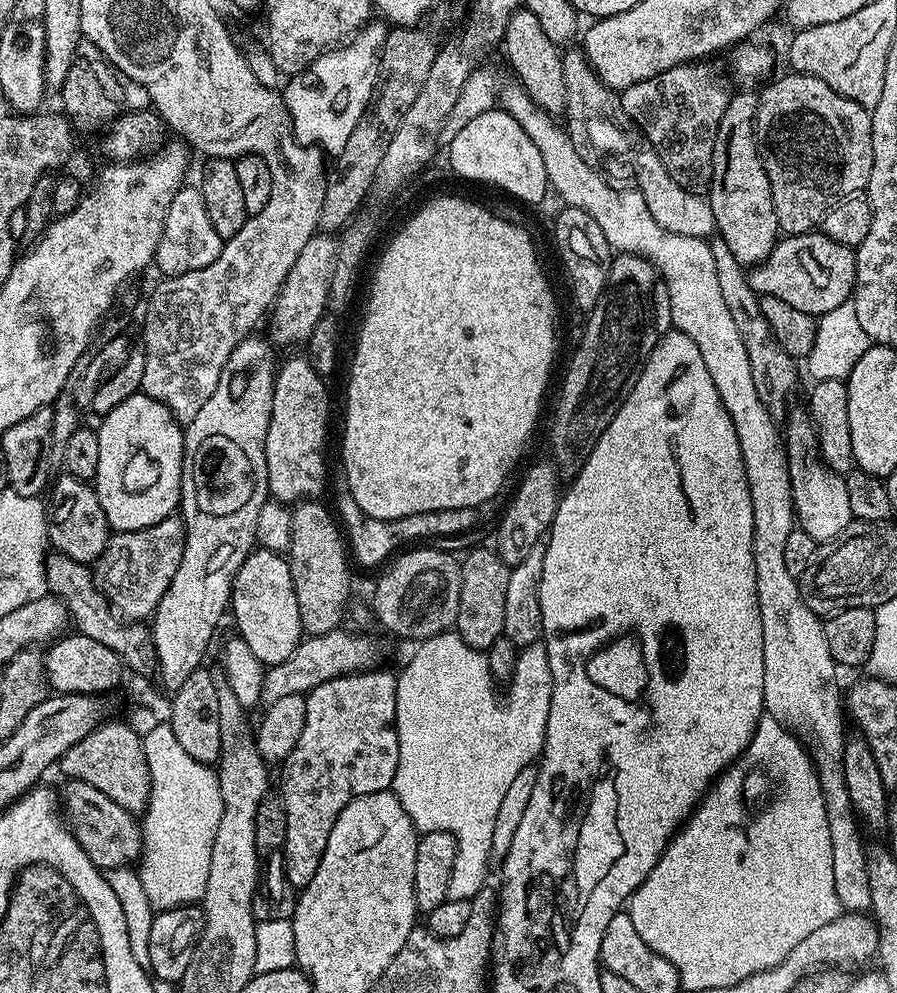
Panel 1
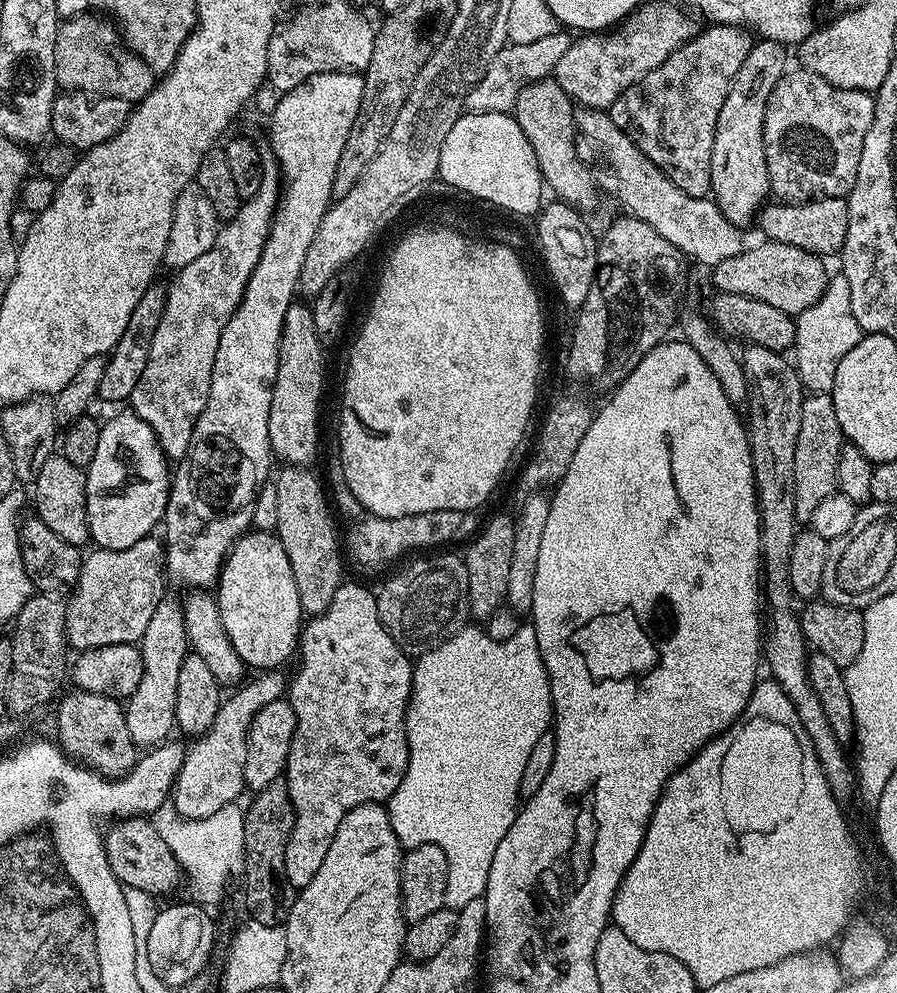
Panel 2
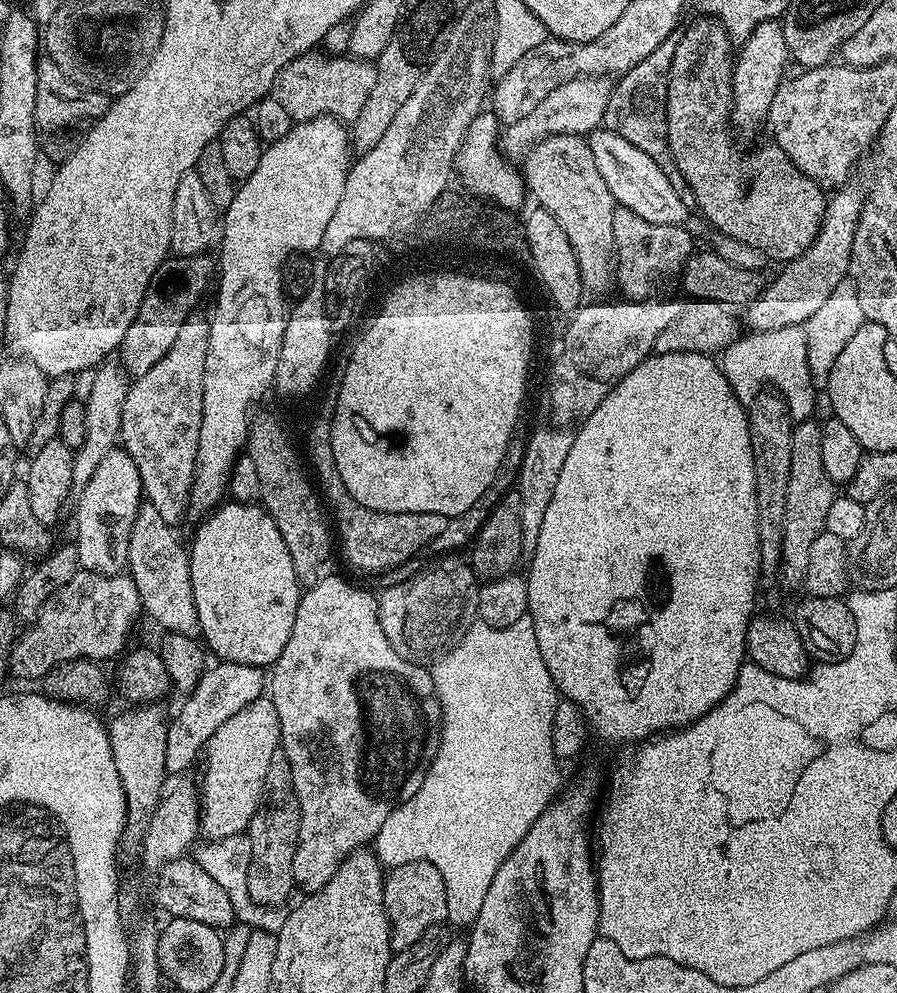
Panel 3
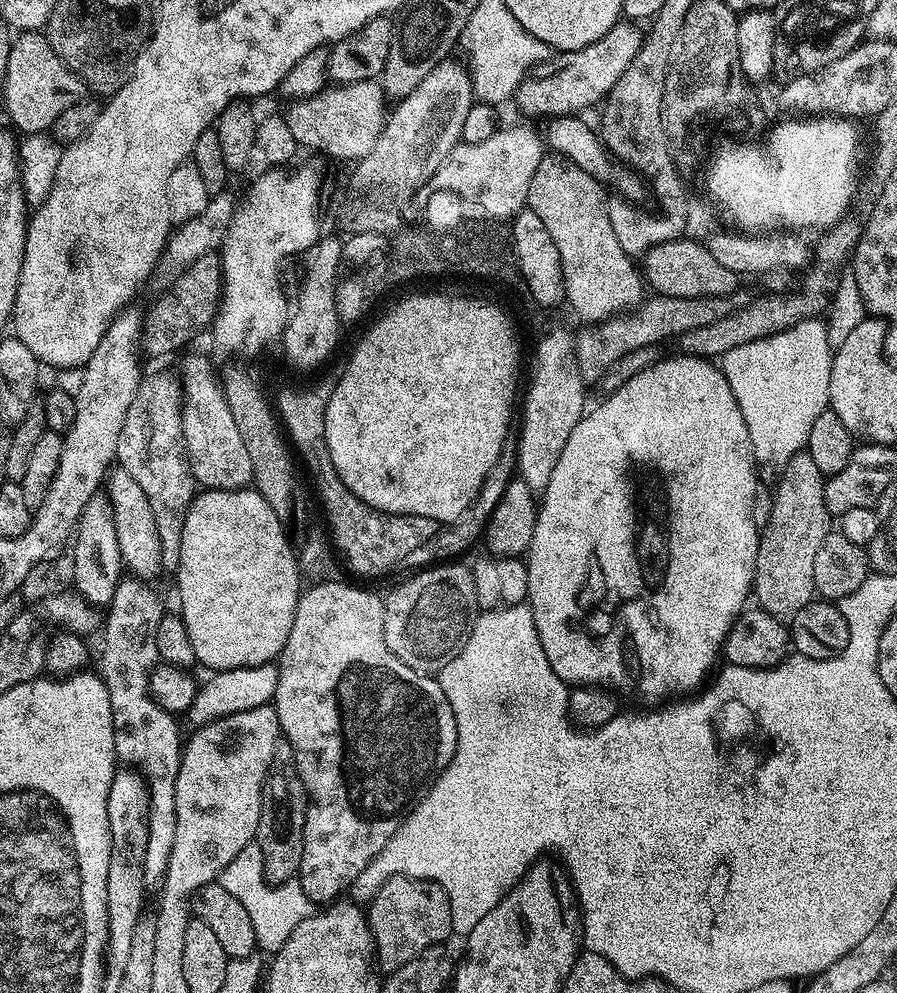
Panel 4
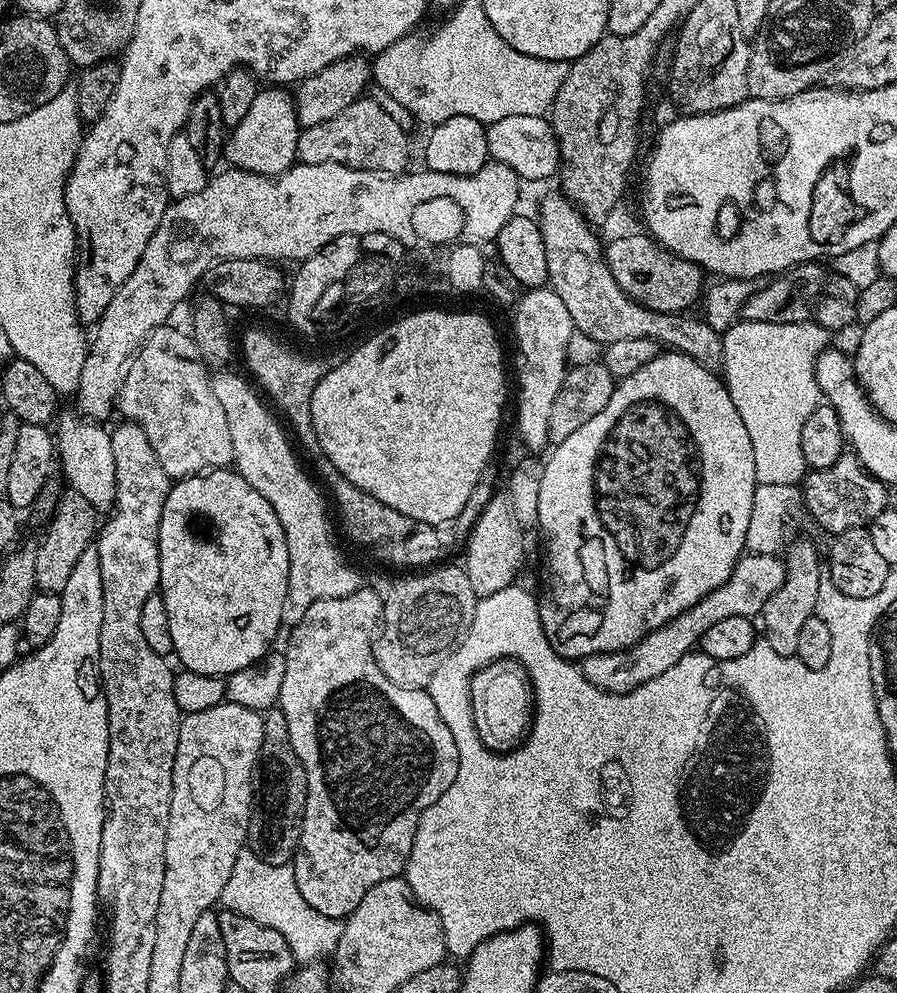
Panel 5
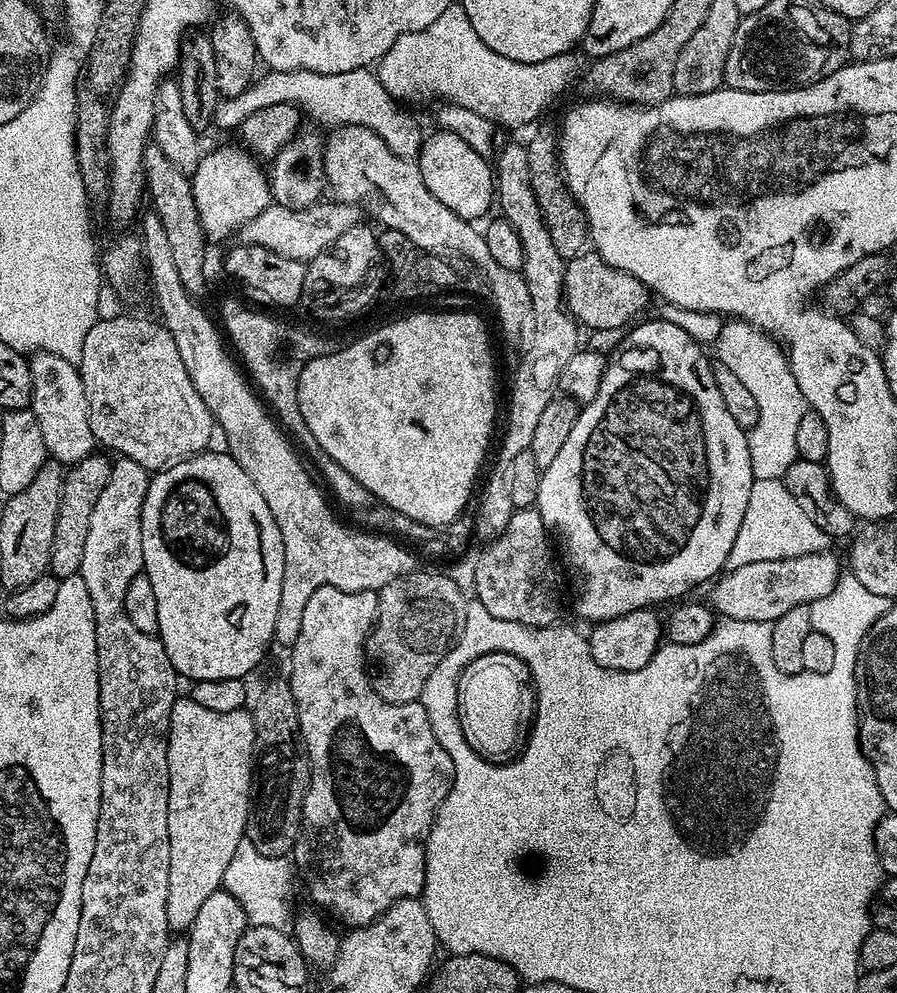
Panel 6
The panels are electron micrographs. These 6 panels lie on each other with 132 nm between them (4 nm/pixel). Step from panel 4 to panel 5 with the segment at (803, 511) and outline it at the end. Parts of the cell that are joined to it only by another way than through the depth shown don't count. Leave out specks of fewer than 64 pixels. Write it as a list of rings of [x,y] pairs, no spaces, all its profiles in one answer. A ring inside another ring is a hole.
[[[793,539],[783,553],[784,584],[766,602],[762,613],[762,636],[774,650],[774,654],[795,656],[798,650],[798,633],[806,618],[813,616],[818,602],[818,586],[822,579],[822,556],[808,540]]]

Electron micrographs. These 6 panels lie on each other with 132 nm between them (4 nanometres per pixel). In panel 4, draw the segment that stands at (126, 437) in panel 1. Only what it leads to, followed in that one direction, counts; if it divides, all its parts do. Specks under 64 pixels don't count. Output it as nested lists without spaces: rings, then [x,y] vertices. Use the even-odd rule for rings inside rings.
[[[97,494],[93,500],[86,502],[86,510],[82,510],[74,529],[74,543],[71,545],[70,554],[74,558],[75,591],[88,602],[112,600],[116,585],[122,579],[122,561],[118,550],[118,534],[114,534],[112,510],[103,495]]]

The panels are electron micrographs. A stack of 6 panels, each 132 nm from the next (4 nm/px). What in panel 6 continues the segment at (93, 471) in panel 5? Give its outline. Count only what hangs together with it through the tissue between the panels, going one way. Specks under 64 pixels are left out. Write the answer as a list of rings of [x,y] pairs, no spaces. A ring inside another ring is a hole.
[[[37,352],[31,357],[32,402],[30,411],[42,426],[42,442],[46,442],[49,457],[61,466],[77,464],[79,460],[93,455],[97,447],[90,430],[90,414],[86,406],[86,394],[82,386],[80,369],[66,358],[58,358],[49,352]]]

